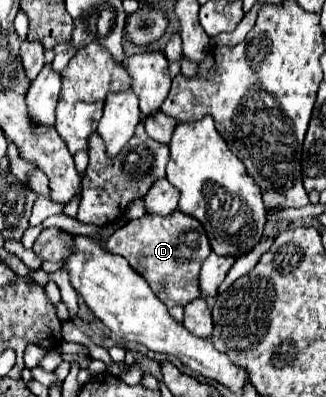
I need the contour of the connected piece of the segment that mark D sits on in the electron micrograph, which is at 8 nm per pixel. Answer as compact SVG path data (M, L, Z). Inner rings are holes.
M174 211L168 217L144 215L116 229L104 247L114 255L122 255L130 263L130 267L146 279L150 289L166 307L184 307L186 303L200 297L200 265L212 251L204 227L190 215L184 215L182 211Z

